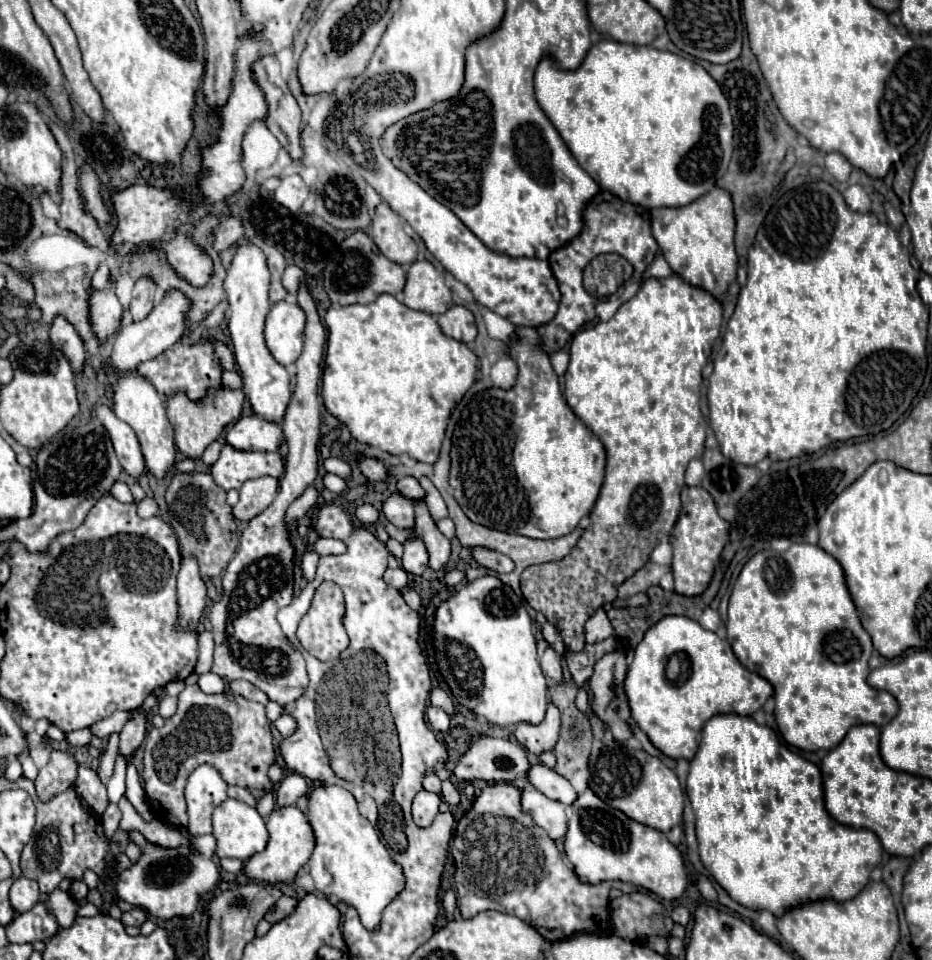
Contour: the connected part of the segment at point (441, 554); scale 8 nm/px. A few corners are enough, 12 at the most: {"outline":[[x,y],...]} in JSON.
{"outline":[[424,501],[416,507],[416,531],[428,565],[442,571],[450,561],[450,541],[438,531]]}

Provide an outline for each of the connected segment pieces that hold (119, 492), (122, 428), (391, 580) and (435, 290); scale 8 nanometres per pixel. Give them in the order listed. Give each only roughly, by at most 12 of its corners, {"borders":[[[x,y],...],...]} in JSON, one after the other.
{"borders":[[[122,481],[112,485],[112,493],[122,503],[134,501],[128,485]],[[106,405],[96,409],[118,461],[132,477],[144,473],[144,455],[132,427]],[[402,567],[386,569],[384,581],[402,589],[408,581],[408,573]],[[430,261],[408,267],[404,305],[434,319],[452,307]]]}

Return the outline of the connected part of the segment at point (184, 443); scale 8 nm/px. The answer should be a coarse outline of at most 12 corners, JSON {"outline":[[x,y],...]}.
{"outline":[[242,389],[178,391],[166,413],[180,453],[198,459],[240,417]]}

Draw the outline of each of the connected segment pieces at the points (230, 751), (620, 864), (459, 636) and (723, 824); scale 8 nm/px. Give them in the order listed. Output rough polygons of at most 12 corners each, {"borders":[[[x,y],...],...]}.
{"borders":[[[178,695],[144,741],[150,811],[188,827],[200,763],[272,789],[270,721],[242,695]],[[586,789],[564,853],[586,883],[684,895],[680,851]],[[480,577],[438,607],[440,673],[492,725],[542,723],[524,601]],[[714,715],[686,793],[700,859],[754,911],[846,901],[882,845],[820,769]]]}

